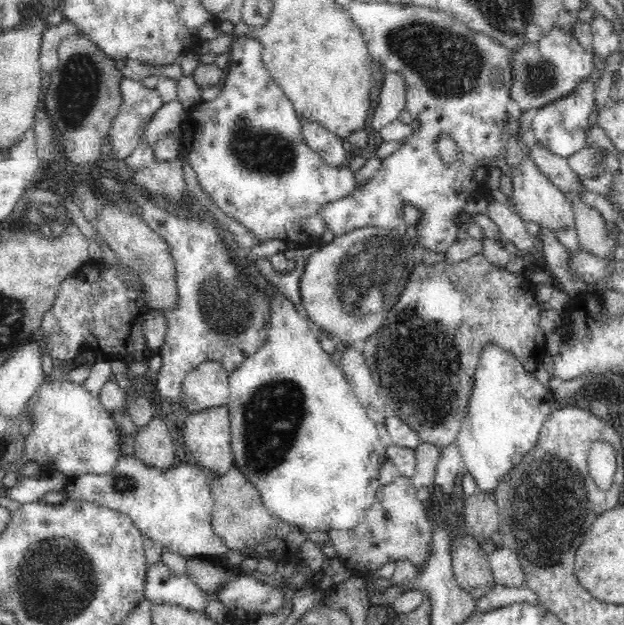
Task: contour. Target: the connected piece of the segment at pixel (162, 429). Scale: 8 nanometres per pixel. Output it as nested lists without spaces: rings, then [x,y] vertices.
[[[160,416],[133,430],[138,436],[134,439],[136,457],[144,464],[165,470],[174,465],[176,450],[168,425]]]

